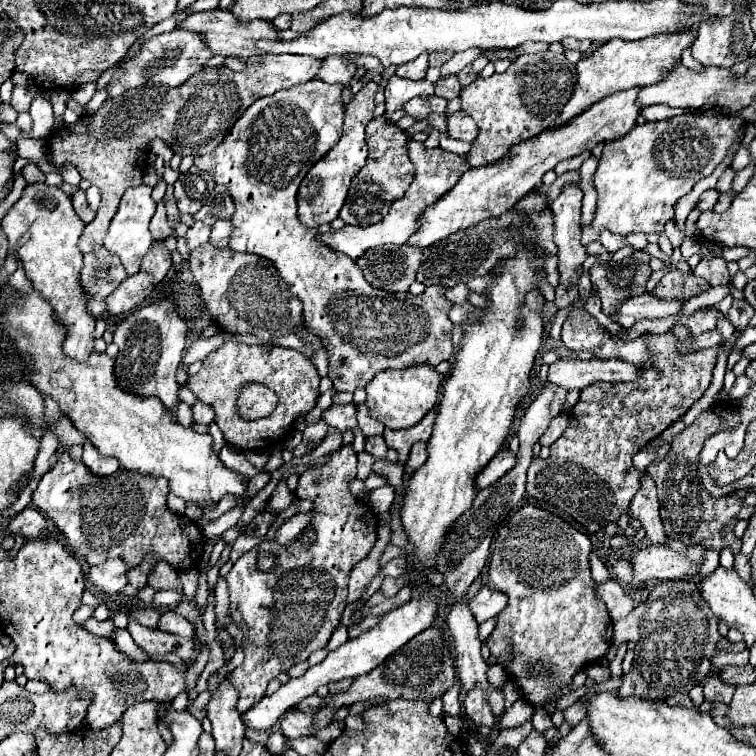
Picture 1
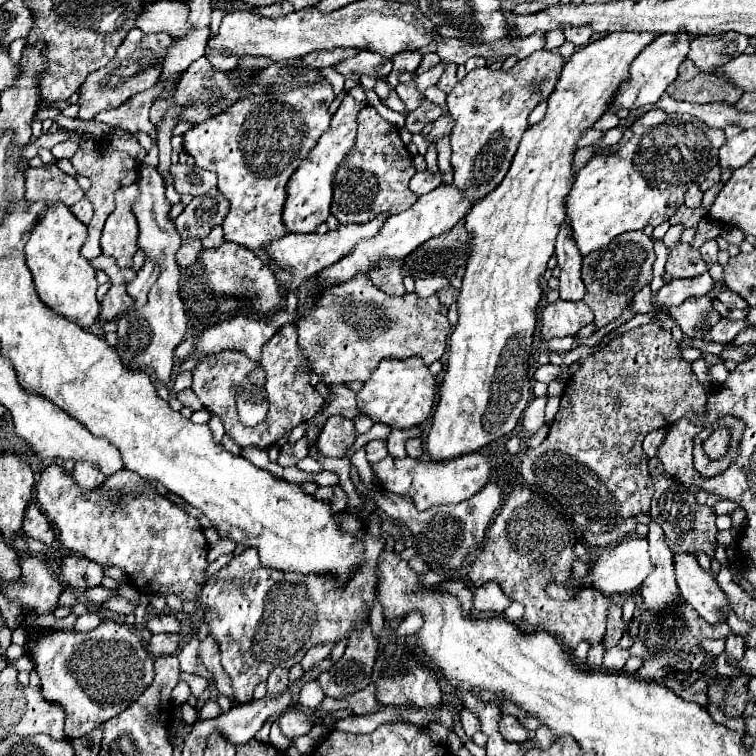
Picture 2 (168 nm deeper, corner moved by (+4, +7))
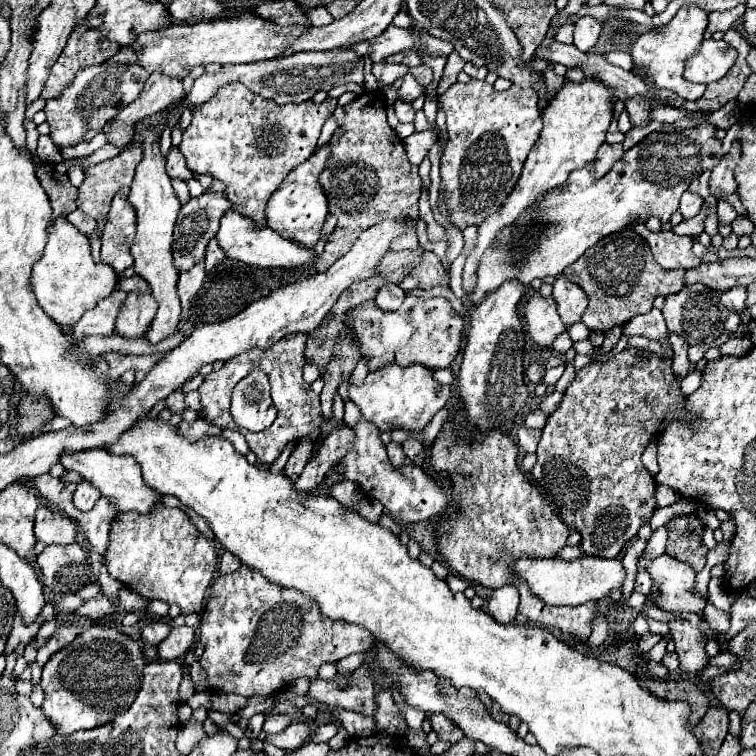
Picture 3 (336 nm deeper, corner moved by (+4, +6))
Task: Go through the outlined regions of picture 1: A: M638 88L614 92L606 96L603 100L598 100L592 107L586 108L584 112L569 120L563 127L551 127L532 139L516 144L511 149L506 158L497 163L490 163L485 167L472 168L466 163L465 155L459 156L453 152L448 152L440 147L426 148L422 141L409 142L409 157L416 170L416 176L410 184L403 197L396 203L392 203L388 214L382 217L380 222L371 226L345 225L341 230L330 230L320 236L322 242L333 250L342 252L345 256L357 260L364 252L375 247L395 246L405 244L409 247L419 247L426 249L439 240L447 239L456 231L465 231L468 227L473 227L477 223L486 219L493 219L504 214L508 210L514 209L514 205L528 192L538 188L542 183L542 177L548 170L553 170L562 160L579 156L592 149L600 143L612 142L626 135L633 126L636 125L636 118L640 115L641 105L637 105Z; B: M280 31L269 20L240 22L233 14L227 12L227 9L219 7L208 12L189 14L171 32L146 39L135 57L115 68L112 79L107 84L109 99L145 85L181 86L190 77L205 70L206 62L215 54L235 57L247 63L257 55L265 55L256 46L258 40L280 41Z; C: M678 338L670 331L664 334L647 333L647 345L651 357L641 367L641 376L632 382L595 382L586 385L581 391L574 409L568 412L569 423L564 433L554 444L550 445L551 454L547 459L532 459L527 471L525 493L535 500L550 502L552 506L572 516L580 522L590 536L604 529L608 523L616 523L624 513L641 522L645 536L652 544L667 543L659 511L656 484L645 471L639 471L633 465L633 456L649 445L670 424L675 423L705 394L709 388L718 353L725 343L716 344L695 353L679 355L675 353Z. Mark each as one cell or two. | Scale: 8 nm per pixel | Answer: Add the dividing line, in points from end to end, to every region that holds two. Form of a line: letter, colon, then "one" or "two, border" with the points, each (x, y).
A: two, border (469, 167), (451, 188), (417, 218), (417, 226), (405, 242)
B: two, border (177, 27), (198, 31), (203, 36), (204, 43), (214, 54)
C: two, border (644, 472), (639, 480), (639, 487), (628, 505), (627, 513)

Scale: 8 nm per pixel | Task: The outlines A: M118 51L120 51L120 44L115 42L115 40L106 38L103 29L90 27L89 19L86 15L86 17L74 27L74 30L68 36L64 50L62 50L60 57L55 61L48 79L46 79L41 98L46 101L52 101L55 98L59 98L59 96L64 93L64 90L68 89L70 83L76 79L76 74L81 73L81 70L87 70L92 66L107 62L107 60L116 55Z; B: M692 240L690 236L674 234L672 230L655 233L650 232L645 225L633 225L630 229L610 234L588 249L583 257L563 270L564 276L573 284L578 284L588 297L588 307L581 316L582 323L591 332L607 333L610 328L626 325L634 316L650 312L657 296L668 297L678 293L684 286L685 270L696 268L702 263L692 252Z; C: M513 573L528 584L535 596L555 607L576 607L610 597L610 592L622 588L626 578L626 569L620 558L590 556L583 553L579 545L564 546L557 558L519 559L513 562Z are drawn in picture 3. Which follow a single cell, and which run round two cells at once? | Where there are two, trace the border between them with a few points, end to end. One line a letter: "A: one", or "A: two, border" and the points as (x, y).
A: one
B: two, border (630, 229), (645, 240), (657, 263), (666, 269), (684, 270)
C: two, border (583, 555), (573, 560), (565, 560), (558, 557)

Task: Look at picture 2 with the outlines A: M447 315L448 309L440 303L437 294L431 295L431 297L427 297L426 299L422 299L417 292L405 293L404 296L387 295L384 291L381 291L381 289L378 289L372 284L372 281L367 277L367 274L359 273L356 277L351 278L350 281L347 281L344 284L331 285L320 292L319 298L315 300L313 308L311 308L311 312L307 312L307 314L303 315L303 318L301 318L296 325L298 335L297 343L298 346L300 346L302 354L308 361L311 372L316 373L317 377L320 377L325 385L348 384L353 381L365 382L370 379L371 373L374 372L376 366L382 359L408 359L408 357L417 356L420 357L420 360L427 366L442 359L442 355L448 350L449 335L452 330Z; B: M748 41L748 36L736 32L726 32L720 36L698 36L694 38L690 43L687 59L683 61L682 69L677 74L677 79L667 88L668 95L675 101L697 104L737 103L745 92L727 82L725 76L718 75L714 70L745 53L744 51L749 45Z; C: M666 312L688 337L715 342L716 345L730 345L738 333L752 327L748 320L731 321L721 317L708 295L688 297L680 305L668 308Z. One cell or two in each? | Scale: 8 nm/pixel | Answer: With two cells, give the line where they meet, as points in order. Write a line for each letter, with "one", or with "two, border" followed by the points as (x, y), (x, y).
A: one
B: two, border (687, 59), (701, 72), (709, 73), (714, 71)
C: two, border (723, 318), (712, 327), (703, 338)

